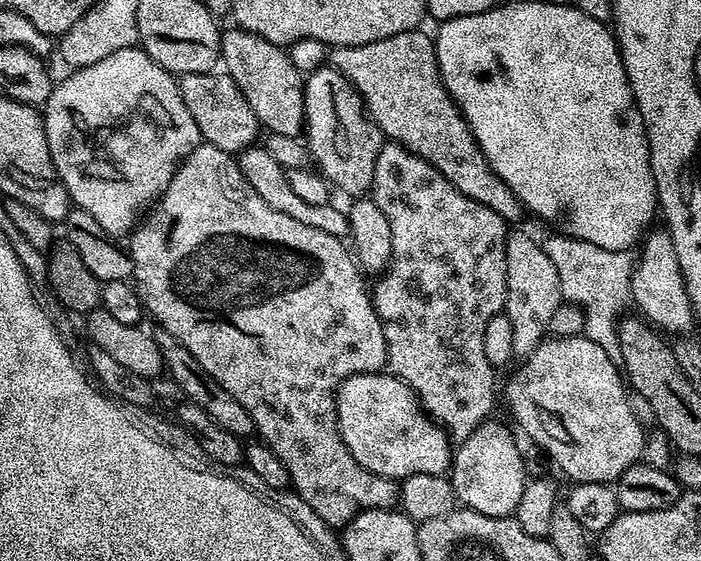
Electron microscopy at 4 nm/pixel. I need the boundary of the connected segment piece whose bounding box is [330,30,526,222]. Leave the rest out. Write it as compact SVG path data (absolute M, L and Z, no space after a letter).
M413 30L362 46L332 48L330 64L356 87L364 100L365 108L368 109L368 115L391 143L401 144L406 150L415 152L427 164L437 168L462 194L466 194L466 198L474 198L474 202L490 206L490 210L494 210L494 214L501 216L504 221L513 222L512 220L520 220L526 216L524 204L514 194L514 190L510 190L510 186L506 186L506 182L502 182L502 178L494 174L470 130L468 121L460 113L460 107L444 89L436 61L436 41L431 35L427 36L424 30Z

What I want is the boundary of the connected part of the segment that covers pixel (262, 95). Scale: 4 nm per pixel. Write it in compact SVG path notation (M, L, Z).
M239 26L225 31L220 38L220 60L223 71L242 90L242 98L250 102L250 110L258 118L265 133L300 136L304 131L304 81L289 53L274 42L266 42Z

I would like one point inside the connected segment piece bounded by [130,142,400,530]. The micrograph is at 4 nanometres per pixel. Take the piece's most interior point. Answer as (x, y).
(277, 312)

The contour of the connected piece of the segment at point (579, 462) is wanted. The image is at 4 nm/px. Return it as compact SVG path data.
M583 334L570 338L562 338L561 336L546 338L529 356L523 357L521 364L524 365L508 380L508 406L512 410L513 418L516 419L517 425L515 424L515 427L517 429L520 427L569 476L569 481L578 484L585 484L586 482L612 484L630 466L641 463L643 456L640 455L644 452L644 428L640 425L639 418L632 413L632 404L628 401L629 393L626 391L626 384L622 379L622 372L617 361L612 360L606 354L606 350L602 350L602 346L598 346L598 342L594 342L589 336Z

